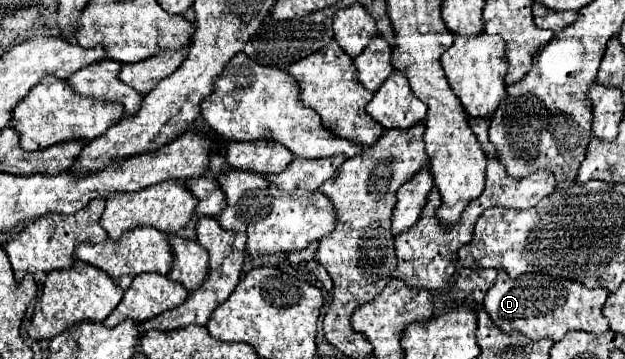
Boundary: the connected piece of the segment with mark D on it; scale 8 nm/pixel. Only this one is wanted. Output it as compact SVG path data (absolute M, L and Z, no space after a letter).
M499 271L497 281L487 291L481 307L501 331L517 329L531 339L549 337L553 341L561 341L571 329L589 333L609 331L609 323L601 313L607 295L607 289L587 289L579 281L571 279L559 279L543 273L529 273L511 279L505 271Z

